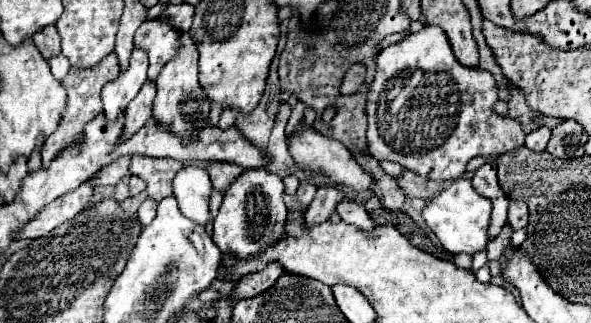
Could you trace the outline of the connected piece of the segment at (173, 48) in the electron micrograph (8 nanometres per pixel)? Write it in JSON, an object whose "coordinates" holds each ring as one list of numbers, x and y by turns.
{"coordinates":[[146,20,138,28,134,36,134,44,148,52,150,68,148,68,148,80,156,80,162,66,172,60,180,48,180,32,174,30,170,24,162,20]]}

